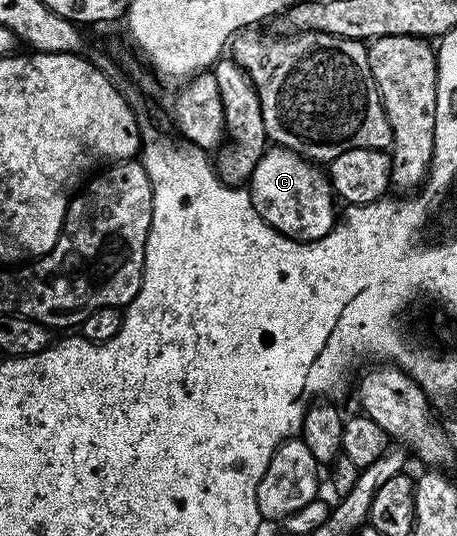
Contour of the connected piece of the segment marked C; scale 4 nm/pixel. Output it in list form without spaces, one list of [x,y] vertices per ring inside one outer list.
[[[266,147],[251,174],[247,191],[255,210],[277,232],[292,240],[318,240],[333,229],[335,193],[329,177],[316,163],[286,148]]]

